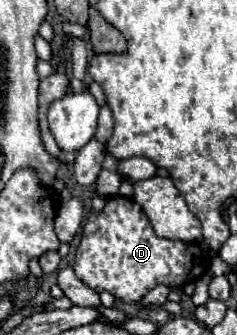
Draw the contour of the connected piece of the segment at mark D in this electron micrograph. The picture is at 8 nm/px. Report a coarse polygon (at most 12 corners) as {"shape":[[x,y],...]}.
{"shape":[[134,199],[90,211],[74,273],[130,303],[206,271]]}

